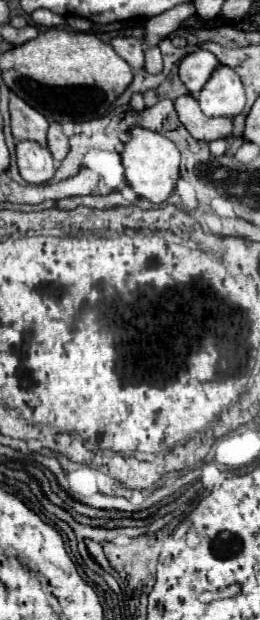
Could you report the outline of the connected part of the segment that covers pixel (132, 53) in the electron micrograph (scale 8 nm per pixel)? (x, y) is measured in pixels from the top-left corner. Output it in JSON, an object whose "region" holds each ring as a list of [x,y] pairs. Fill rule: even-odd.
{"region":[[[116,37],[116,39],[112,39],[112,47],[134,71],[144,69],[144,47],[138,39],[134,39],[134,37]]]}

